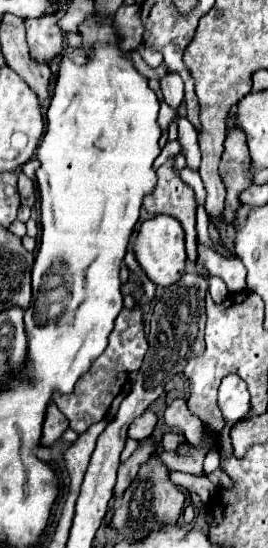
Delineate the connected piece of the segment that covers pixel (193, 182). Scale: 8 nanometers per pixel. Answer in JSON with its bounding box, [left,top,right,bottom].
[181,166,206,206]

